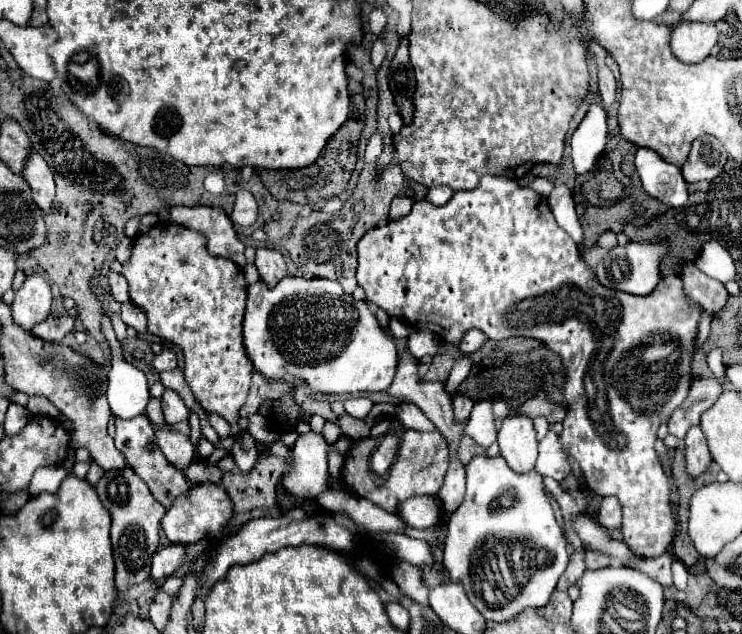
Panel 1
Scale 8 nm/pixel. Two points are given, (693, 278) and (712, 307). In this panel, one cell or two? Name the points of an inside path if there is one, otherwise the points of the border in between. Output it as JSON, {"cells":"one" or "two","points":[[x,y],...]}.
{"cells":"one","points":[[699,293]]}

